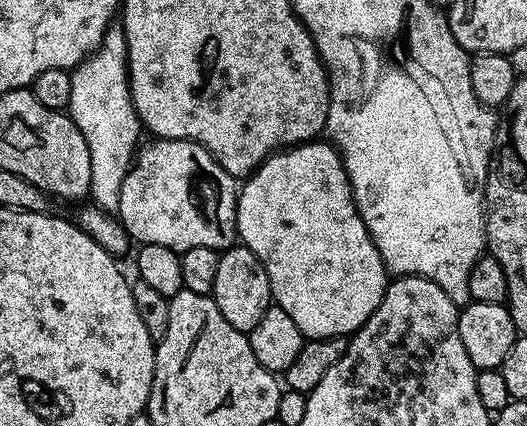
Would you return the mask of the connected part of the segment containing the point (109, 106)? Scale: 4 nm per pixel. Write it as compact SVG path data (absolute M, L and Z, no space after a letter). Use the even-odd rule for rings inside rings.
M111 27L98 49L73 69L68 115L80 134L84 134L84 142L88 142L88 154L92 158L89 199L104 211L117 213L120 186L124 186L124 178L136 159L138 135L144 132L130 97L130 78L126 71L126 35L122 33L121 27Z

